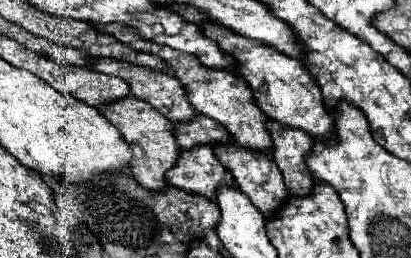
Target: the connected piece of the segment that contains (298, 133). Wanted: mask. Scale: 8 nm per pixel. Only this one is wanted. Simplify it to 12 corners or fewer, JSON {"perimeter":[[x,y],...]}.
{"perimeter":[[269,121],[271,155],[287,191],[311,193],[305,155],[313,137]]}

